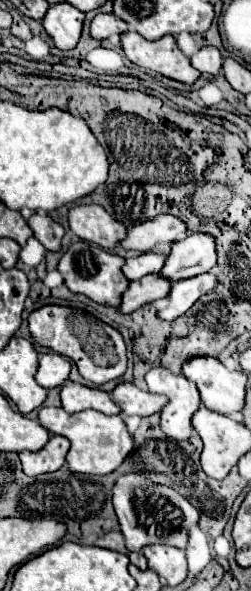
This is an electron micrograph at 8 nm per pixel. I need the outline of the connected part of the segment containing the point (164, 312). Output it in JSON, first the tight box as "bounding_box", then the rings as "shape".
{"bounding_box":[158,270,218,320],"shape":[[[214,270],[200,274],[198,278],[186,278],[186,282],[174,282],[168,294],[168,304],[158,310],[158,316],[164,320],[174,320],[182,316],[200,296],[212,292],[218,286],[218,276]]]}

